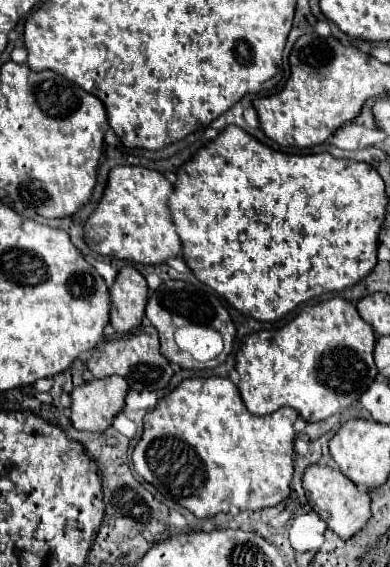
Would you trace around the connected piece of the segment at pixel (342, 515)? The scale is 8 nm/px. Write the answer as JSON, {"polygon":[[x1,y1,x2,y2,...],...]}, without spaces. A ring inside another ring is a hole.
{"polygon":[[311,464,305,468,303,474,303,488,307,492,307,500,311,508,321,516,321,520,327,522,327,526,341,536,343,540,349,540,355,532,359,532,367,520,371,518,369,512,369,494,361,490,357,484,353,484,341,470,335,470,331,466,319,466]]}

